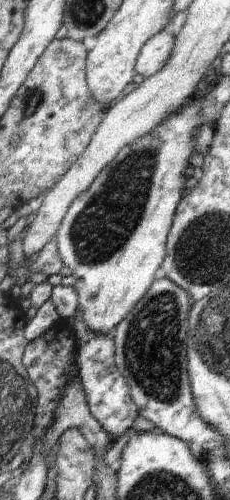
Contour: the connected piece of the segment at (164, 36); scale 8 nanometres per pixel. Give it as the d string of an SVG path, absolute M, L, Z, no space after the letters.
M168 28L159 31L157 35L153 35L139 51L134 66L135 73L145 79L163 69L167 59L171 56L175 39L176 37Z

